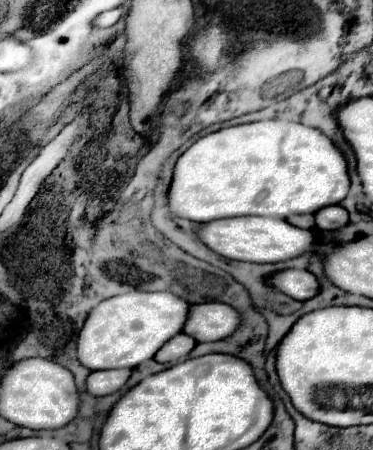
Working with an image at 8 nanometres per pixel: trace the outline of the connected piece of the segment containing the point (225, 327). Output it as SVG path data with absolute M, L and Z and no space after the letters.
M194 303L188 309L188 319L182 333L190 335L198 343L220 341L232 335L240 325L240 315L226 303Z

